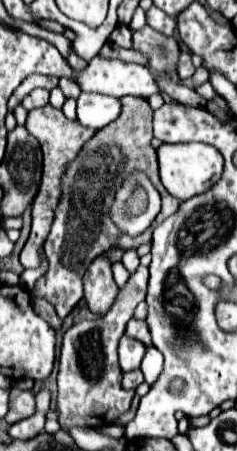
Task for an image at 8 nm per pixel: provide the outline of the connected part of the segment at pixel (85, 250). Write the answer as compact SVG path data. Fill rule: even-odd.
M123 96L119 118L113 120L111 124L107 124L105 128L97 130L91 136L91 140L85 142L85 146L81 148L77 158L73 158L65 166L61 200L55 208L55 222L53 222L49 238L45 242L45 254L49 254L49 270L43 278L39 278L35 282L35 288L31 290L33 296L47 298L55 306L59 318L65 318L77 306L77 302L83 298L83 274L87 272L89 264L99 254L103 254L111 248L129 250L129 248L139 248L141 244L149 244L153 230L179 208L179 200L175 200L175 196L171 196L159 180L157 152L151 146L151 140L153 140L151 118L153 118L153 110L145 98ZM133 170L147 172L147 176L151 178L151 182L155 184L155 188L159 190L159 194L163 198L163 208L155 220L155 224L151 224L151 228L147 228L147 232L143 232L141 236L135 236L135 238L123 236L107 216L111 196L123 182L123 176L127 176Z

